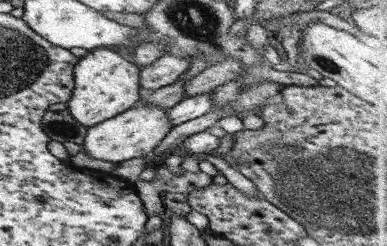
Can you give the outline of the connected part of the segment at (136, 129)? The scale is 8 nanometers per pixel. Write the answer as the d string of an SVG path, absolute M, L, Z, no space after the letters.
M139 99L130 109L87 128L82 148L94 159L109 161L115 165L135 157L146 158L172 128L167 122L168 110L152 104L147 105Z

